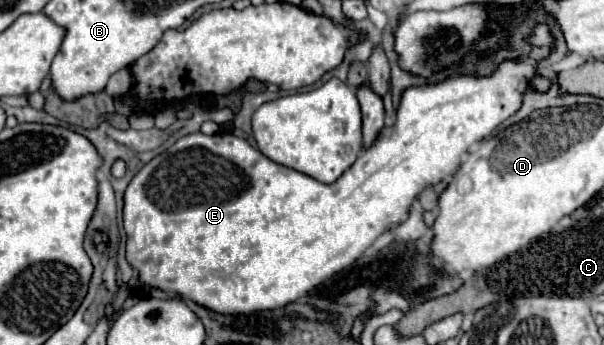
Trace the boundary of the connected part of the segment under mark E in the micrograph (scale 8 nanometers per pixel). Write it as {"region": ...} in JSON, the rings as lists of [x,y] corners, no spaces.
{"region":[[[540,23],[534,27],[532,35],[528,37],[528,43],[532,47],[532,51],[520,59],[508,59],[498,63],[496,71],[490,77],[474,77],[474,75],[456,75],[450,79],[444,79],[440,83],[434,85],[420,85],[420,87],[408,87],[402,97],[400,97],[400,105],[396,111],[396,123],[392,127],[384,127],[374,145],[364,149],[358,159],[354,161],[354,165],[350,169],[346,169],[332,185],[320,183],[314,177],[308,177],[300,171],[294,171],[290,167],[278,165],[274,161],[270,161],[266,155],[262,155],[256,147],[252,147],[246,139],[236,137],[232,133],[216,133],[216,135],[204,135],[204,133],[192,133],[186,135],[182,139],[178,139],[172,147],[168,147],[164,153],[156,155],[150,163],[146,163],[140,173],[130,181],[126,195],[124,195],[124,229],[126,229],[126,259],[128,263],[140,271],[140,281],[148,287],[160,287],[164,291],[174,291],[186,299],[196,301],[198,305],[204,305],[216,313],[222,315],[240,315],[240,313],[254,313],[254,311],[268,311],[270,307],[284,307],[286,303],[292,303],[304,295],[308,295],[312,289],[316,289],[318,285],[322,285],[324,281],[328,281],[330,277],[334,277],[336,273],[344,271],[348,265],[352,265],[356,259],[362,257],[362,253],[386,231],[398,227],[400,223],[404,223],[408,219],[410,213],[410,205],[412,201],[426,189],[426,187],[434,187],[438,185],[444,177],[454,175],[460,167],[460,159],[462,155],[470,149],[470,145],[480,143],[482,139],[486,139],[502,121],[506,121],[510,115],[514,115],[520,107],[522,107],[522,91],[520,91],[520,83],[526,81],[532,89],[546,93],[552,85],[550,79],[536,75],[536,65],[540,59],[546,59],[550,55],[550,51],[554,49],[554,37],[550,33],[550,27],[546,23]]]}

